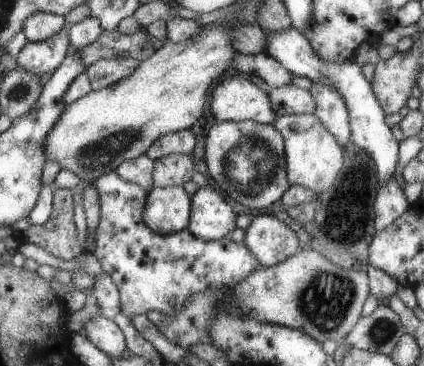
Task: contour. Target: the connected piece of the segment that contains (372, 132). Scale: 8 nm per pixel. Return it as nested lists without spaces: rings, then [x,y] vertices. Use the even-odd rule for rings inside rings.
[[[291,25],[280,32],[267,33],[266,53],[280,61],[292,74],[306,77],[311,82],[321,82],[336,87],[346,99],[350,109],[351,140],[359,147],[360,153],[369,154],[375,162],[378,178],[382,186],[393,178],[399,165],[399,141],[395,139],[391,127],[387,125],[387,114],[375,95],[372,83],[365,77],[359,62],[351,61],[334,64],[324,59],[313,49],[310,39],[304,36],[295,26]]]

